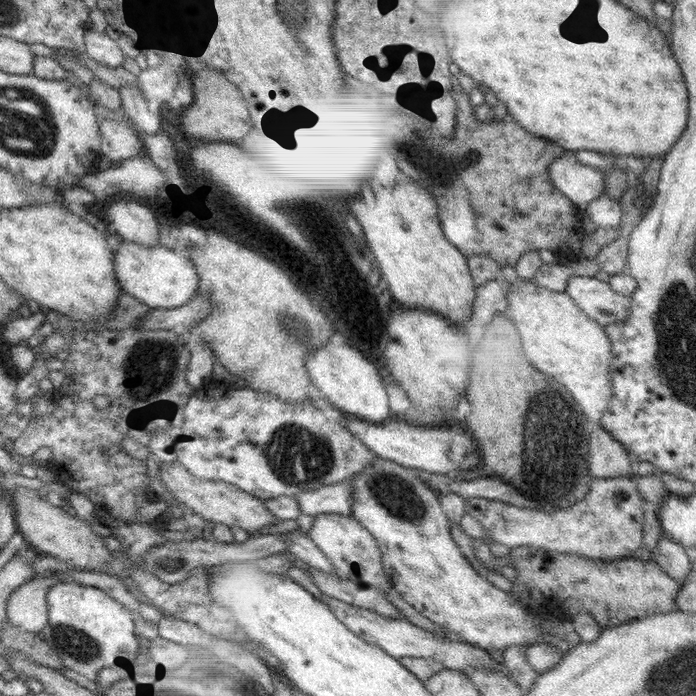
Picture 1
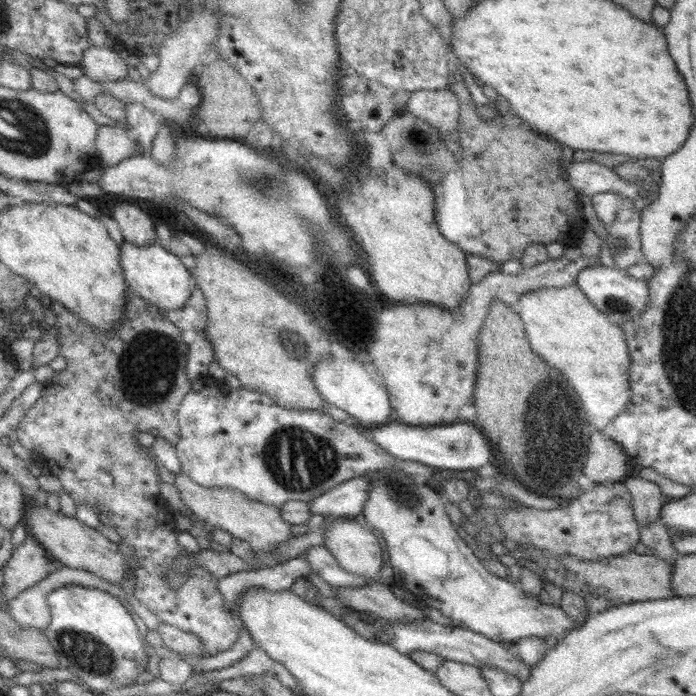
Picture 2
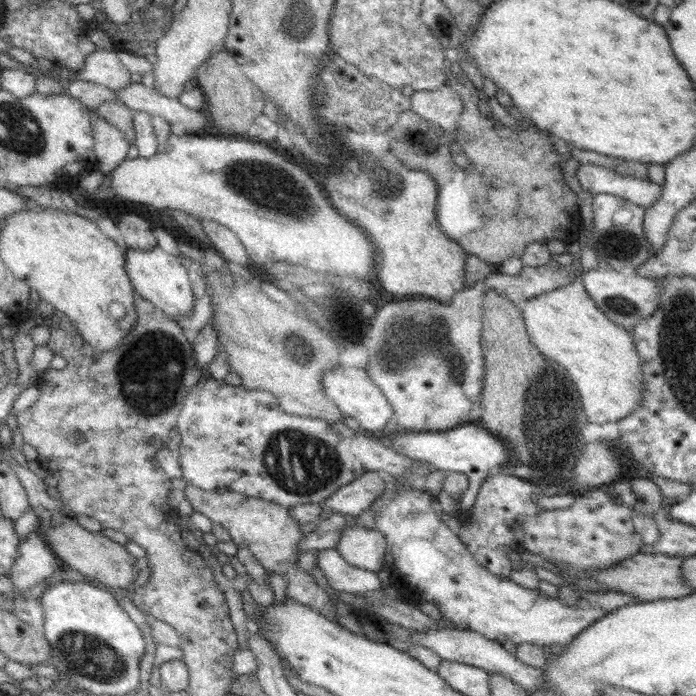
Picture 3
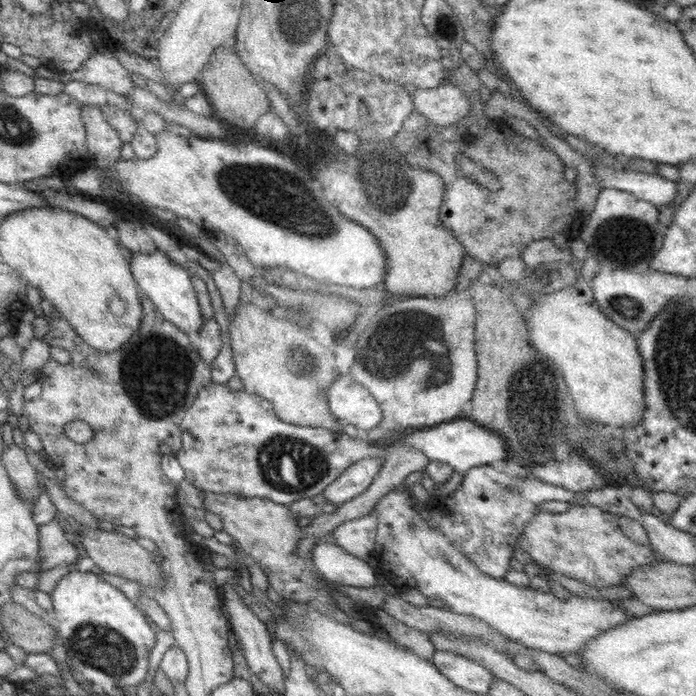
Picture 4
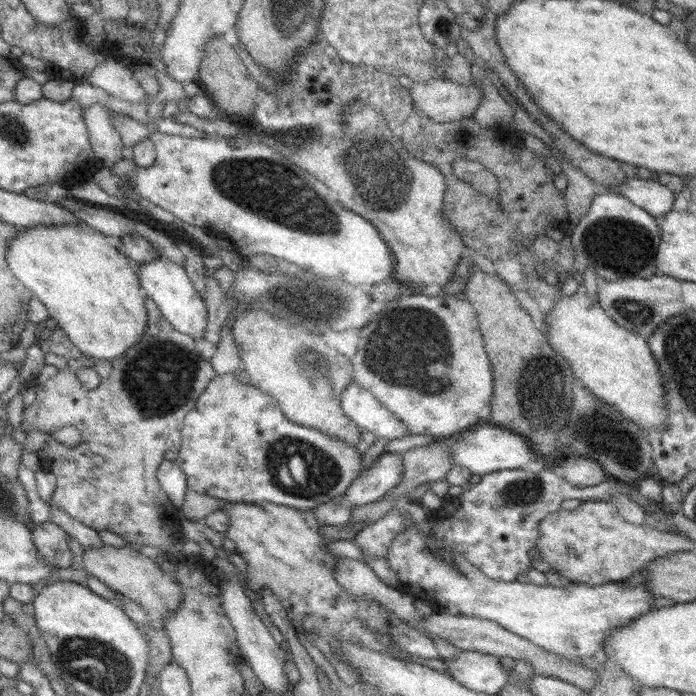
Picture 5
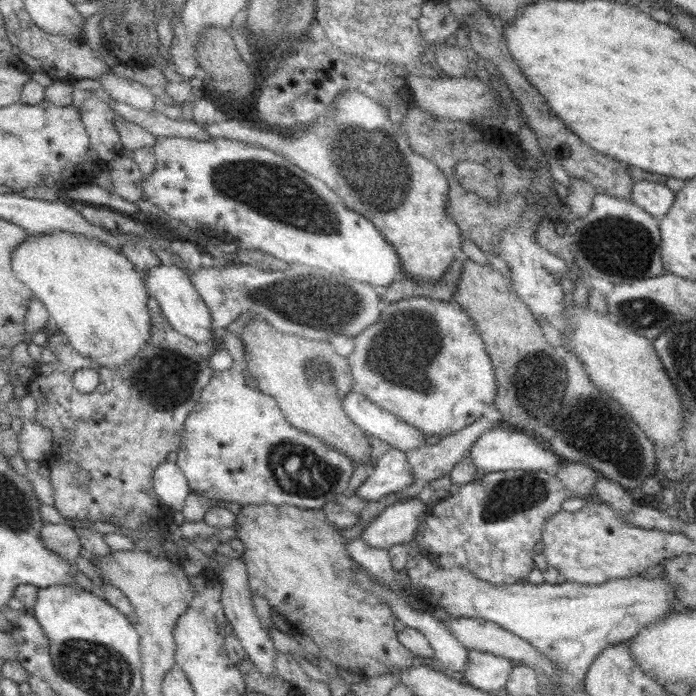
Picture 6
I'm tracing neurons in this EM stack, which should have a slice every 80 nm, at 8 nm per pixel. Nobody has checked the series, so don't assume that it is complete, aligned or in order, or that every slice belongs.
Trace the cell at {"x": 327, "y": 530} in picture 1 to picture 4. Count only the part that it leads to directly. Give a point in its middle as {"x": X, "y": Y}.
{"x": 356, "y": 537}

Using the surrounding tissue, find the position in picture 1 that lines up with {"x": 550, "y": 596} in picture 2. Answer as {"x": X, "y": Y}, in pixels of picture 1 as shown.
{"x": 558, "y": 608}

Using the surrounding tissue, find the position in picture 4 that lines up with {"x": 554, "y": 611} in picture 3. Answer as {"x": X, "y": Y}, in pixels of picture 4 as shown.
{"x": 552, "y": 615}

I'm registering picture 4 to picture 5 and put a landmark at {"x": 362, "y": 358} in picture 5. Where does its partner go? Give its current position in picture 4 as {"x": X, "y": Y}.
{"x": 355, "y": 360}

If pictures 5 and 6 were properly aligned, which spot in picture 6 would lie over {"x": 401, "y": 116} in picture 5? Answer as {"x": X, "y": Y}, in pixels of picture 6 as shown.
{"x": 401, "y": 116}

